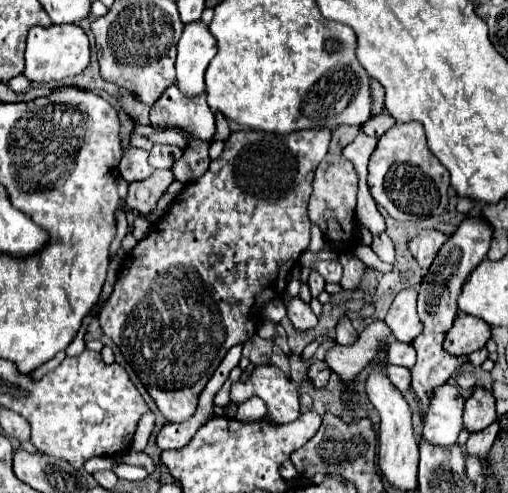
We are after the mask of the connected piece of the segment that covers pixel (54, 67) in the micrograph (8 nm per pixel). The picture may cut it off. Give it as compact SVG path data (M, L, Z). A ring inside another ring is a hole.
M53 24L49 28L45 26L33 26L29 30L29 36L27 36L27 50L25 50L25 70L23 70L23 76L31 82L59 82L63 78L73 78L77 76L79 72L83 72L89 64L89 40L87 40L87 34L77 26L77 24Z

